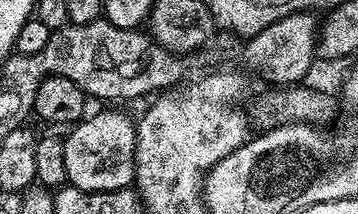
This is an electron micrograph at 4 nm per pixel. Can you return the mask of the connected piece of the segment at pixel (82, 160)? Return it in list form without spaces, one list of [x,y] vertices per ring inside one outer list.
[[[98,112],[87,115],[64,136],[64,170],[71,185],[85,192],[111,192],[134,183],[136,154],[135,121],[122,112]]]

